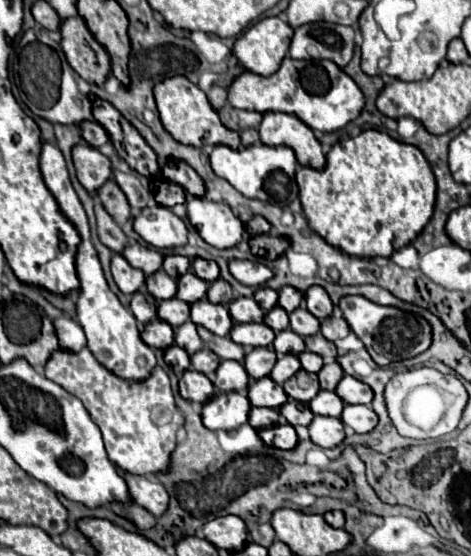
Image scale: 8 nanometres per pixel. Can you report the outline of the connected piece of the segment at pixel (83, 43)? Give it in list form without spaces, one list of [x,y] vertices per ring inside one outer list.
[[[69,18],[61,24],[61,48],[71,68],[89,84],[103,86],[111,74],[107,50],[87,30],[83,18]]]

